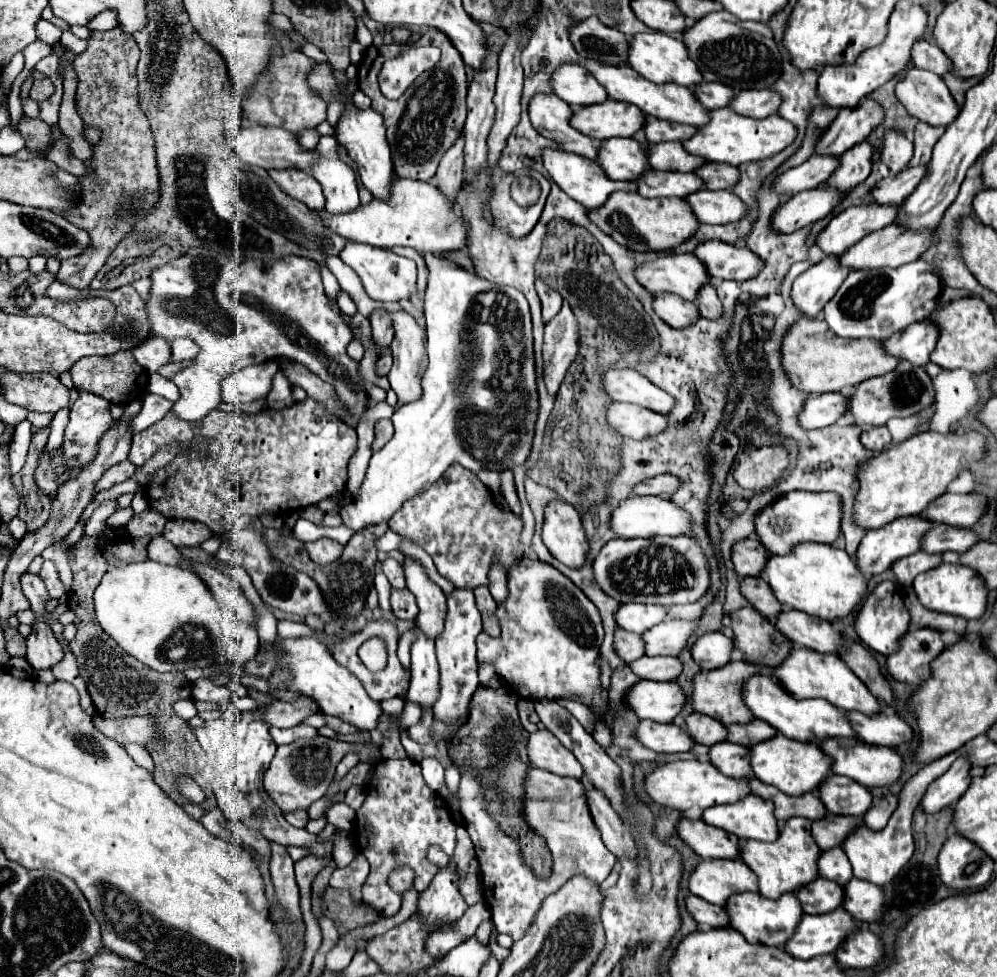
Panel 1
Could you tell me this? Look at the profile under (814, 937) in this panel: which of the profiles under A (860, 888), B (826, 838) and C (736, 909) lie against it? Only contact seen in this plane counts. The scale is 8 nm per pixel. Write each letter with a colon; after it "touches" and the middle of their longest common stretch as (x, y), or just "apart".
A: touches (850, 915)
B: apart
C: touches (793, 931)

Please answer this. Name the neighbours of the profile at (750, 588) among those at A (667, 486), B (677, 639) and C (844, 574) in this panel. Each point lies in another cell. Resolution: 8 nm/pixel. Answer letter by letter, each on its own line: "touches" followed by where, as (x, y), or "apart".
A: apart
B: apart
C: touches (772, 591)

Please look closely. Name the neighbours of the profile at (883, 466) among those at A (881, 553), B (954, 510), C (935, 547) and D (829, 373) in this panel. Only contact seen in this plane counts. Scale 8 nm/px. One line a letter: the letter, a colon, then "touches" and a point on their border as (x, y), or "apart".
A: touches (893, 521)
B: touches (932, 501)
C: apart
D: apart

